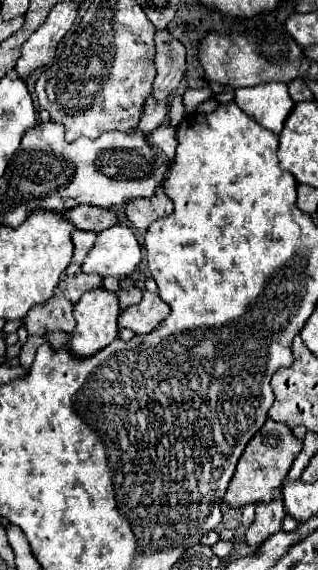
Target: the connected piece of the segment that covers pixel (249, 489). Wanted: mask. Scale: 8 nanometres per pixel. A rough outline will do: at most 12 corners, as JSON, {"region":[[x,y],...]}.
{"region":[[268,419],[250,439],[224,503],[272,501],[302,441]]}

